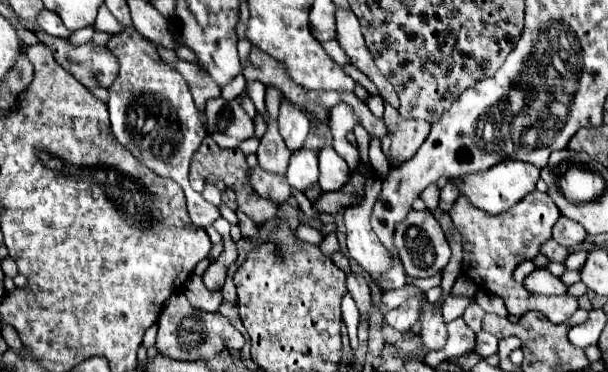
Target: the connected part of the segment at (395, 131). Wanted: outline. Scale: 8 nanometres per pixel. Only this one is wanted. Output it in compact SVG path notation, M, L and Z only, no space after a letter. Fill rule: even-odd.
M385 103L387 135L381 139L383 153L393 161L407 161L415 155L421 143L427 139L431 123L419 123L417 119L403 119L395 107Z

